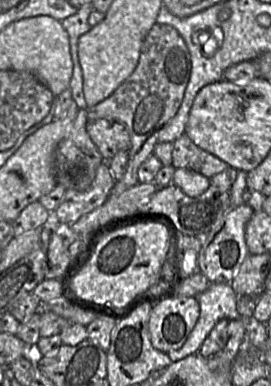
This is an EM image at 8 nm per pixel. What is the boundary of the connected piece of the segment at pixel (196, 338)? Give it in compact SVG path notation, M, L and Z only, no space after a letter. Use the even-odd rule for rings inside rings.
M228 282L211 283L204 292L198 294L198 321L183 346L167 353L172 362L198 353L202 343L220 320L240 320L241 315L236 308L237 298L237 293Z

